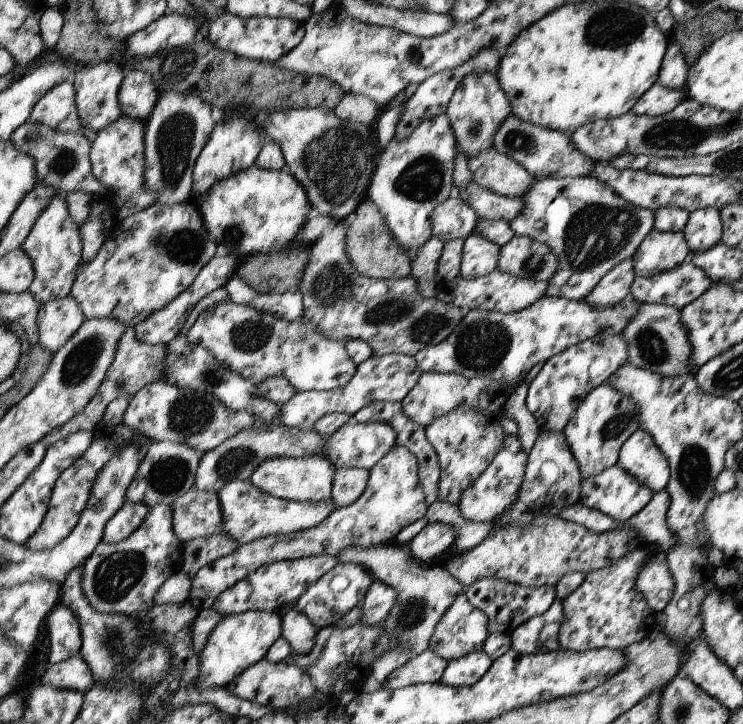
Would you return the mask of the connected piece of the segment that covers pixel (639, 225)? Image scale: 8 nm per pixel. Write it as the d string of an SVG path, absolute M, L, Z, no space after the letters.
M592 176L535 178L531 189L522 198L525 209L511 220L511 229L518 237L525 236L549 246L557 258L557 269L547 282L545 295L549 297L582 301L608 272L633 256L655 225L655 212L652 209L625 202L614 190Z

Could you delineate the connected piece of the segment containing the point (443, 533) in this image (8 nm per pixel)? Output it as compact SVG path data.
M439 522L428 523L408 544L414 558L425 565L436 563L440 554L446 552L456 543L455 528L452 525Z

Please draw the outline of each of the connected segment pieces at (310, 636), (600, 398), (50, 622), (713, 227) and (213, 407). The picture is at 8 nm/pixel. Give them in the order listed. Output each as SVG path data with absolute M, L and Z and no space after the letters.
M290 609L281 619L282 637L291 644L294 652L308 654L313 649L317 633L310 619L296 609Z
M608 382L591 390L577 406L574 416L565 426L563 435L578 463L581 477L600 474L619 461L621 446L639 429L638 407L630 397L618 392Z
M57 604L45 619L50 641L50 665L61 664L81 652L80 619L62 604Z
M706 207L689 213L683 233L690 250L689 256L716 246L723 235L723 222L719 210Z
M164 380L146 385L129 400L122 428L148 437L151 441L182 443L204 454L256 424L258 421L252 413L230 410L210 392L199 392L190 387L183 389Z

